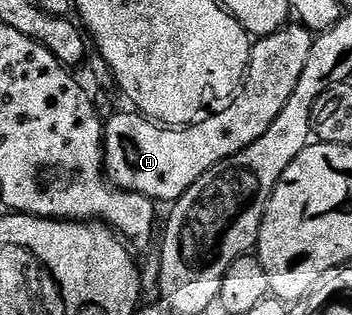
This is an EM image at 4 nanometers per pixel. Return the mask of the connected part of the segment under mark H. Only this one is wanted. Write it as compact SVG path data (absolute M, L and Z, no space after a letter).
M288 25L277 33L262 36L252 46L251 63L241 90L231 101L235 103L228 102L224 111L208 114L202 121L178 128L160 125L130 110L120 110L110 116L103 129L103 165L107 178L122 191L144 195L159 205L174 204L189 188L197 185L213 165L253 145L253 141L277 121L281 109L285 109L285 101L289 101L293 89L297 89L305 61L309 61L312 42L312 32L302 25Z

